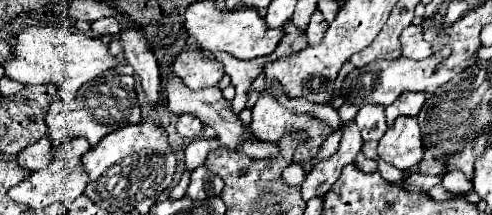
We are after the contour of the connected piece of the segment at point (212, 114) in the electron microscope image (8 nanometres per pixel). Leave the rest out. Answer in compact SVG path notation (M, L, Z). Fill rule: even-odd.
M172 75L168 79L168 85L166 85L166 93L168 93L168 107L172 113L192 113L192 115L198 115L202 117L204 125L212 125L218 133L218 139L224 147L232 147L236 151L242 151L244 155L250 155L254 159L270 159L270 157L276 157L278 155L278 145L276 143L270 143L270 141L258 141L254 139L252 141L252 133L250 129L246 129L242 125L242 121L238 119L238 115L232 113L230 109L230 101L226 101L220 93L218 87L210 87L210 89L200 89L200 91L192 91L192 89L186 89L182 85L182 81Z

